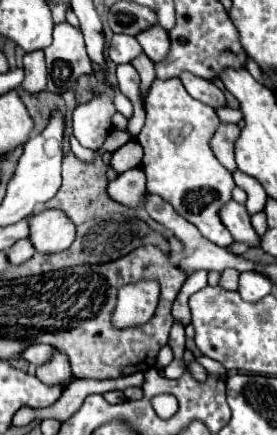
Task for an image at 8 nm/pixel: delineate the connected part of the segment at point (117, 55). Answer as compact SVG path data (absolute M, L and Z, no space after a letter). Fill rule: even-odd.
M114 35L110 41L110 59L114 63L130 63L140 53L142 53L142 47L134 37Z

